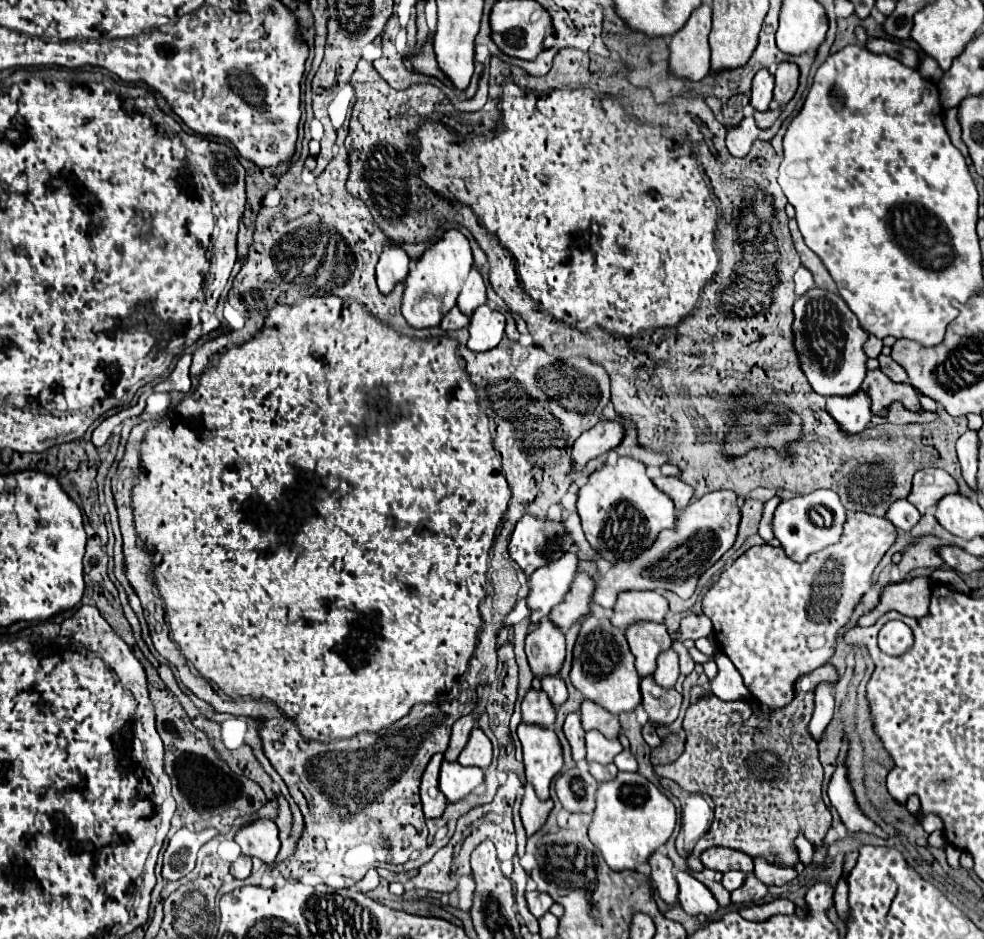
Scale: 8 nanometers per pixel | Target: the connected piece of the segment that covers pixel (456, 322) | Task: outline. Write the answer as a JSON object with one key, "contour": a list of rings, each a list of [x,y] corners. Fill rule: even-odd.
{"contour":[[[456,306],[440,322],[442,330],[458,330],[458,328],[464,328],[464,326],[468,326],[468,318]]]}

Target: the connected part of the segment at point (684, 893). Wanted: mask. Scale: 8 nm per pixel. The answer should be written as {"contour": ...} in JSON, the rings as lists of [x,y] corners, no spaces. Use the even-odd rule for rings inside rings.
{"contour":[[[678,872],[676,880],[680,886],[678,902],[686,914],[690,914],[690,916],[700,916],[700,914],[712,916],[718,910],[718,902],[712,896],[712,892],[702,882],[698,882],[692,874]]]}

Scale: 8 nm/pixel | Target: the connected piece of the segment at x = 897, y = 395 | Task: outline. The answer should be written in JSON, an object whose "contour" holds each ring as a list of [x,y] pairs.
{"contour":[[[872,370],[866,374],[862,390],[870,396],[870,410],[876,416],[886,418],[888,408],[894,402],[900,402],[910,412],[922,412],[922,404],[918,400],[918,394],[908,384],[894,384],[886,374],[880,370]]]}

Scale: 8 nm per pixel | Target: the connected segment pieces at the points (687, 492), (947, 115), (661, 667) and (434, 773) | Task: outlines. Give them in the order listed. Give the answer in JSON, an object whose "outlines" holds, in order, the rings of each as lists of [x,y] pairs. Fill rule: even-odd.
{"outlines":[[[[658,476],[658,478],[654,478],[654,484],[656,484],[658,490],[666,492],[666,494],[672,498],[672,502],[674,502],[676,508],[684,508],[684,506],[688,506],[690,500],[694,498],[694,490],[692,490],[692,486],[688,486],[688,484],[682,482],[680,478]]],[[[950,108],[950,110],[944,112],[944,126],[946,126],[948,134],[950,134],[952,144],[960,150],[964,157],[967,157],[968,149],[961,138],[962,131],[958,122],[958,110],[956,108]]],[[[668,648],[658,658],[658,668],[656,668],[654,680],[664,688],[674,688],[678,674],[680,674],[678,672],[678,654],[672,648]]],[[[436,754],[436,756],[430,760],[430,764],[428,764],[428,768],[426,768],[424,776],[422,776],[420,796],[422,796],[422,804],[424,804],[424,814],[426,814],[426,818],[436,818],[436,816],[440,816],[440,814],[444,812],[446,804],[448,804],[448,800],[444,798],[444,794],[442,794],[440,788],[438,788],[438,774],[440,774],[440,764],[442,764],[442,760],[444,760],[444,758],[442,758],[440,754]]]]}

